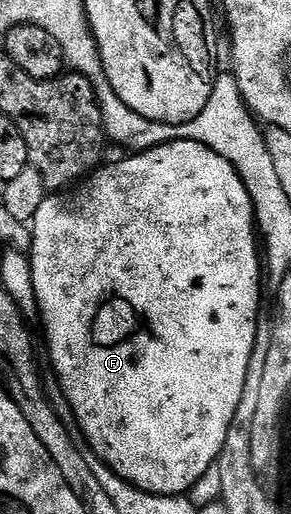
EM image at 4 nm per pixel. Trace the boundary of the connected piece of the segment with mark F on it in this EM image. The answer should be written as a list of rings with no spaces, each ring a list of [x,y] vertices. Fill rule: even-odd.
[[[176,139],[173,143],[152,147],[150,151],[138,151],[125,158],[129,159],[121,159],[110,167],[98,166],[84,182],[64,193],[46,194],[31,224],[33,249],[27,256],[33,271],[39,323],[45,326],[49,359],[53,362],[57,383],[89,442],[88,450],[119,478],[147,493],[185,495],[203,473],[216,464],[220,456],[227,429],[239,405],[248,362],[256,345],[261,275],[263,279],[257,216],[247,187],[243,185],[231,161],[223,161],[223,157],[214,155],[210,147],[197,139]]]

